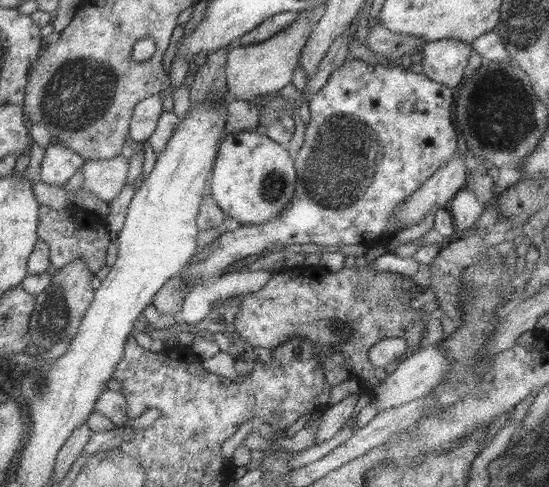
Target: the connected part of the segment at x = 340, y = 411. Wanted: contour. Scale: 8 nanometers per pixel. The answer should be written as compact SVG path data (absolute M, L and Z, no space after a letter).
M349 394L339 402L323 409L319 426L315 430L316 444L331 439L347 421L360 394Z

